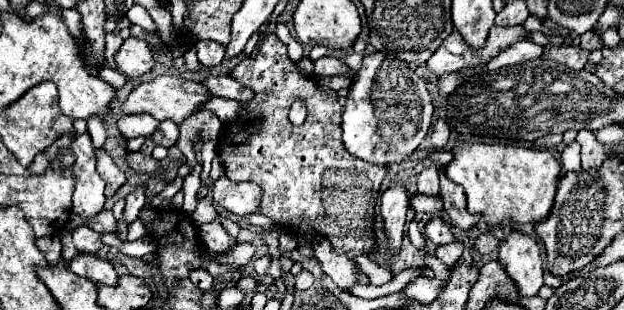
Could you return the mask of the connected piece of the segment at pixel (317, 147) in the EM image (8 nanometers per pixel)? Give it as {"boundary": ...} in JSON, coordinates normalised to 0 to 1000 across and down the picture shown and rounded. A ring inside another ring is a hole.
{"boundary":[[[425,106],[412,177],[389,190],[370,242],[405,294],[405,319],[386,332],[386,371],[361,397],[348,455],[348,500],[357,519],[364,571],[370,584],[415,590],[421,610],[415,687],[470,739],[466,752],[473,765],[492,758],[505,771],[518,758],[540,816],[559,835],[585,816],[588,771],[598,771],[595,732],[575,732],[569,758],[556,758],[543,732],[543,713],[556,700],[598,700],[620,539],[572,513],[550,474],[543,423],[546,332],[540,332],[540,300],[518,287],[502,242],[486,242],[476,203],[460,184],[460,152],[441,106]],[[476,319],[492,339],[492,390],[482,410],[470,410],[460,384],[466,326]]]}

